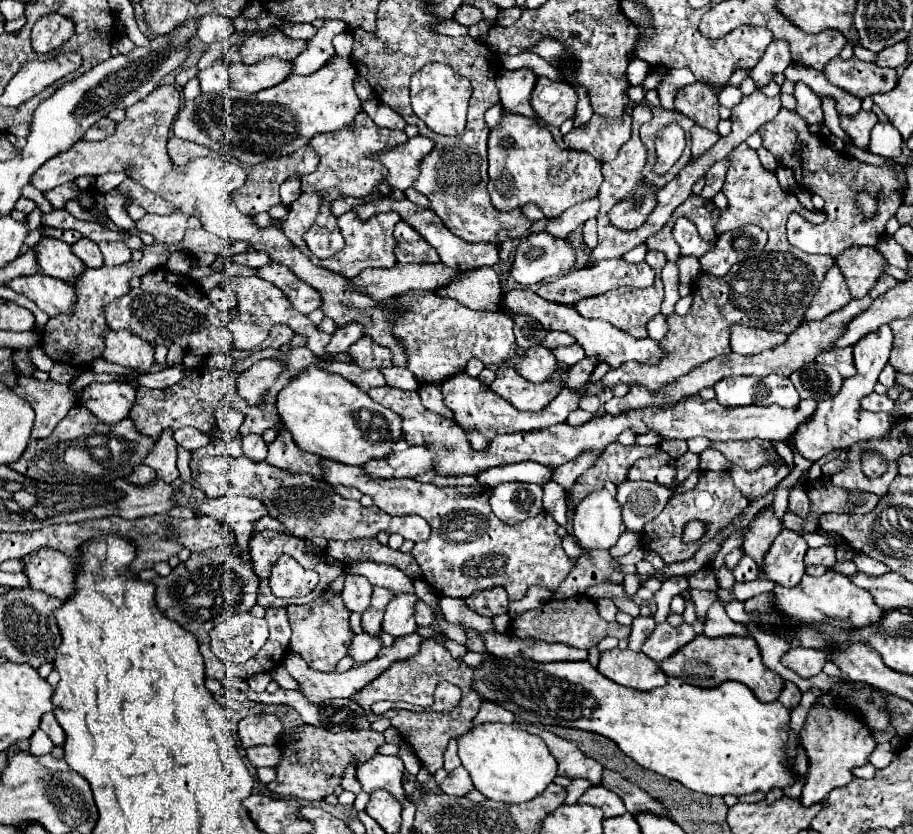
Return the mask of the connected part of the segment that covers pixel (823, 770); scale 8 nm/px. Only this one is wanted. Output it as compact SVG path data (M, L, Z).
M811 708L807 722L799 734L799 740L811 760L807 782L803 786L801 804L813 806L819 804L833 788L847 786L855 776L853 768L859 768L869 762L869 756L875 748L875 740L859 720L851 720L847 712L823 712L823 708Z

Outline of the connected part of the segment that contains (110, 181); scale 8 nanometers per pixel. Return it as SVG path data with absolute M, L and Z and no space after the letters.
M125 172L106 173L96 178L95 188L101 193L107 193L118 187L125 179Z

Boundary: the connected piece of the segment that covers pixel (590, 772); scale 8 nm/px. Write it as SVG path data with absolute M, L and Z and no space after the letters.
M541 728L537 734L545 740L545 744L551 748L551 754L559 760L559 776L569 776L569 778L587 778L593 784L601 782L603 766L591 758L587 758L573 742L563 740L555 736L553 732Z

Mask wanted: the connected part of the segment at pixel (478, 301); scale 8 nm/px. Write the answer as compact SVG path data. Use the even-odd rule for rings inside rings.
M475 268L449 286L437 288L437 294L449 296L471 310L499 312L501 306L501 284L493 268Z

